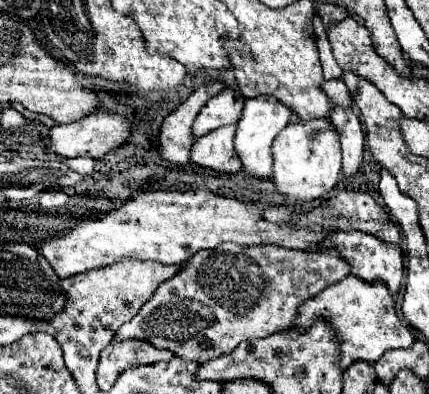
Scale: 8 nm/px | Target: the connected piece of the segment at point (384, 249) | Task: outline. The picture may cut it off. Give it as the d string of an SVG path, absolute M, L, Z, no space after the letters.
M336 231L336 233L330 233L318 247L336 247L340 255L350 263L354 275L360 275L364 281L374 281L374 279L384 281L392 295L398 293L402 285L402 275L404 275L404 259L402 259L400 245L384 243L380 237L372 237L360 231Z

